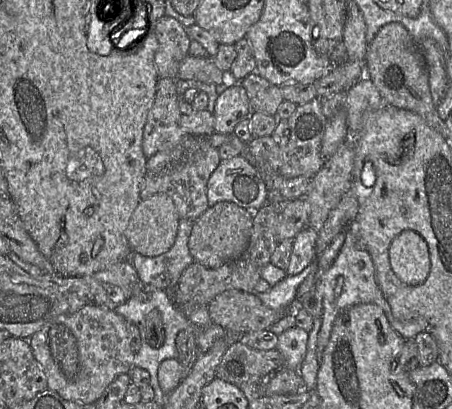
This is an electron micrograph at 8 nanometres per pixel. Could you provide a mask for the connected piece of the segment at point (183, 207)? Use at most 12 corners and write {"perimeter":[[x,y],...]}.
{"perimeter":[[187,136],[148,158],[140,199],[164,193],[180,219],[209,208],[221,161],[207,137]]}

